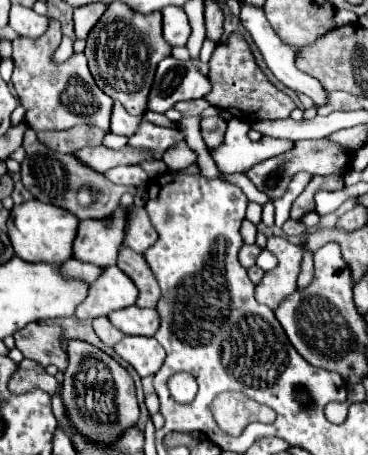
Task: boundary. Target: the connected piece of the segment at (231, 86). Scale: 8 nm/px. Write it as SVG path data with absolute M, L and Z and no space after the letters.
M231 35L227 43L215 47L209 61L209 81L211 81L211 91L203 99L209 101L209 105L213 107L229 109L235 117L245 119L247 123L261 121L261 119L285 119L295 109L293 99L283 91L275 89L269 83L269 79L263 75L263 71L255 65L255 59L247 43L239 35Z

